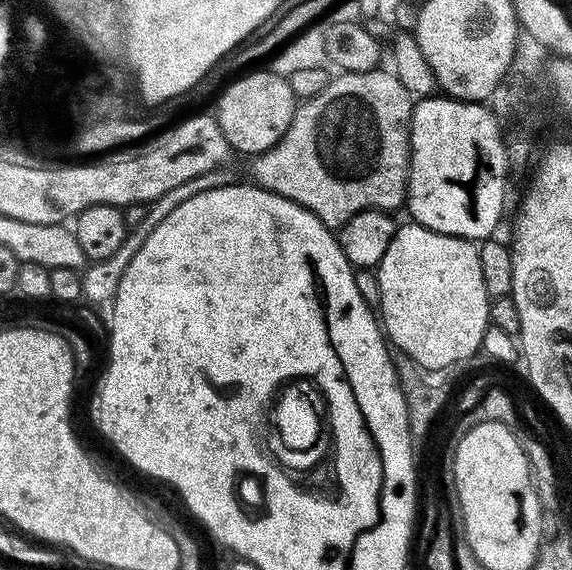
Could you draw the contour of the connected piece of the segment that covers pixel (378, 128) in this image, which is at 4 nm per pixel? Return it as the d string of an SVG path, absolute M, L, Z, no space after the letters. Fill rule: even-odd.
M376 68L369 71L359 71L357 73L341 72L330 77L327 88L319 92L319 96L311 96L304 99L293 111L293 119L287 128L287 132L282 136L270 150L265 150L262 154L256 155L253 162L253 178L258 187L262 190L270 190L272 194L283 196L291 200L294 206L301 207L302 211L314 214L318 222L327 228L339 228L364 210L384 210L386 212L397 212L397 209L404 207L407 202L407 191L409 188L409 125L415 105L414 95L410 94L407 88L397 79L397 75L388 69Z

